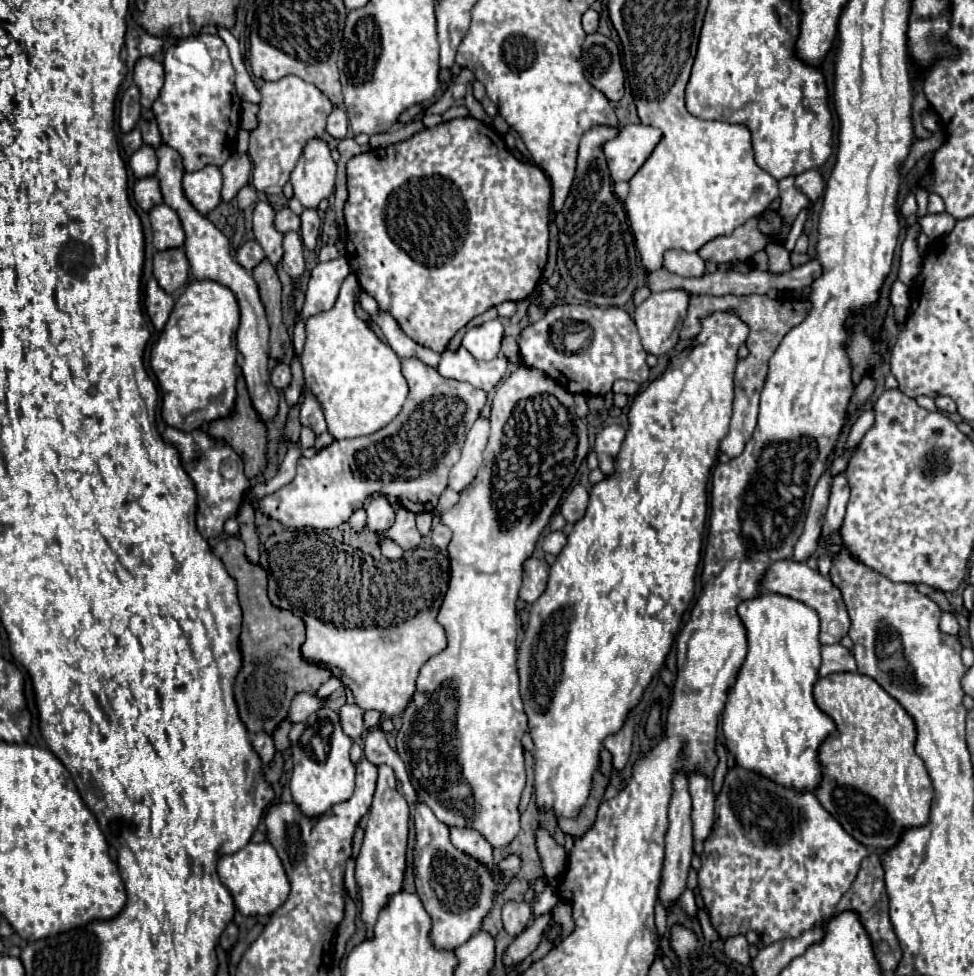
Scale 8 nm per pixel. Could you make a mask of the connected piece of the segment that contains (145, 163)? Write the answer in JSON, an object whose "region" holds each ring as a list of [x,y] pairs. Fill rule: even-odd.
{"region":[[[142,145],[128,161],[136,179],[152,177],[156,173],[156,151],[148,145]]]}

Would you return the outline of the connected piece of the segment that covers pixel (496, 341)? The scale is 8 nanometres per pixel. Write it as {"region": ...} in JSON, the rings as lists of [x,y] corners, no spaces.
{"region":[[[492,319],[466,331],[462,347],[466,347],[474,355],[474,359],[490,361],[498,355],[502,337],[504,337],[504,325],[500,323],[500,319]]]}

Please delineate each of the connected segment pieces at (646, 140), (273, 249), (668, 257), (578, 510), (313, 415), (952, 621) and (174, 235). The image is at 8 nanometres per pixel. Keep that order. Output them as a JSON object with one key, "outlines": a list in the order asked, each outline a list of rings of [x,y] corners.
{"outlines":[[[[624,125],[616,139],[604,145],[604,155],[612,179],[630,181],[634,173],[644,165],[654,147],[660,143],[662,133],[656,127],[648,125]]],[[[258,201],[254,209],[254,237],[262,245],[266,259],[276,267],[282,259],[282,233],[274,229],[274,209],[266,201]]],[[[682,249],[666,251],[664,267],[680,277],[702,277],[706,271],[706,263],[700,259],[698,253],[686,253]]],[[[576,485],[566,499],[560,505],[560,513],[568,523],[576,523],[580,517],[584,517],[588,507],[588,491],[582,485]]],[[[306,393],[306,397],[304,397],[302,409],[300,409],[300,423],[304,427],[310,427],[316,435],[322,435],[326,431],[326,421],[324,421],[322,407],[312,393]]],[[[942,613],[942,619],[940,619],[940,631],[942,633],[948,633],[948,635],[958,635],[958,621],[952,613]]],[[[156,205],[150,211],[150,223],[152,223],[152,231],[154,231],[154,247],[158,251],[164,249],[174,249],[174,247],[182,247],[184,245],[184,231],[180,225],[180,219],[176,215],[176,211],[172,211],[168,205]]]]}

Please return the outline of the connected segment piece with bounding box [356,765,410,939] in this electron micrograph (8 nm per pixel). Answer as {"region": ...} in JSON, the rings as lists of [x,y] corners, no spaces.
{"region":[[[378,767],[378,783],[374,801],[370,807],[370,819],[364,829],[364,841],[356,857],[356,885],[360,889],[360,919],[366,925],[366,939],[374,935],[374,923],[378,913],[388,905],[394,893],[404,889],[406,875],[406,843],[408,843],[408,803],[396,789],[396,777],[392,767]]]}

